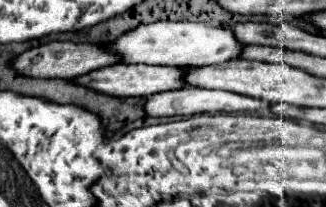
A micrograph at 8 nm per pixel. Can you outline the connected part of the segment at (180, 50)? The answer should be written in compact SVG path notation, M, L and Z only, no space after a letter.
M161 21L153 25L141 25L129 35L117 39L117 43L107 45L111 51L125 55L125 63L145 63L145 65L175 65L175 67L207 67L225 61L239 59L245 43L241 43L233 31L227 27L213 27L205 23L187 21Z

